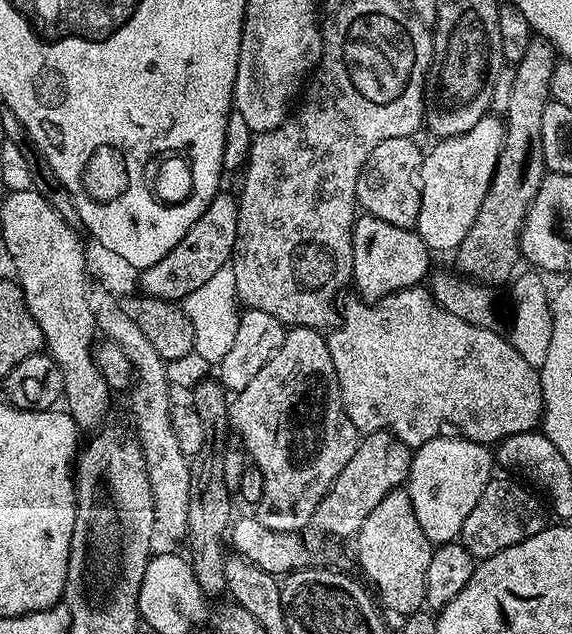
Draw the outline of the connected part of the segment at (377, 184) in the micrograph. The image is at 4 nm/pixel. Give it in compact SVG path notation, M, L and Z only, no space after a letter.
M410 136L402 138L386 138L370 153L370 158L362 166L358 174L356 187L357 205L367 215L382 218L390 226L415 229L418 210L420 209L420 185L418 177L420 164L424 161L425 153L420 152L417 141Z

